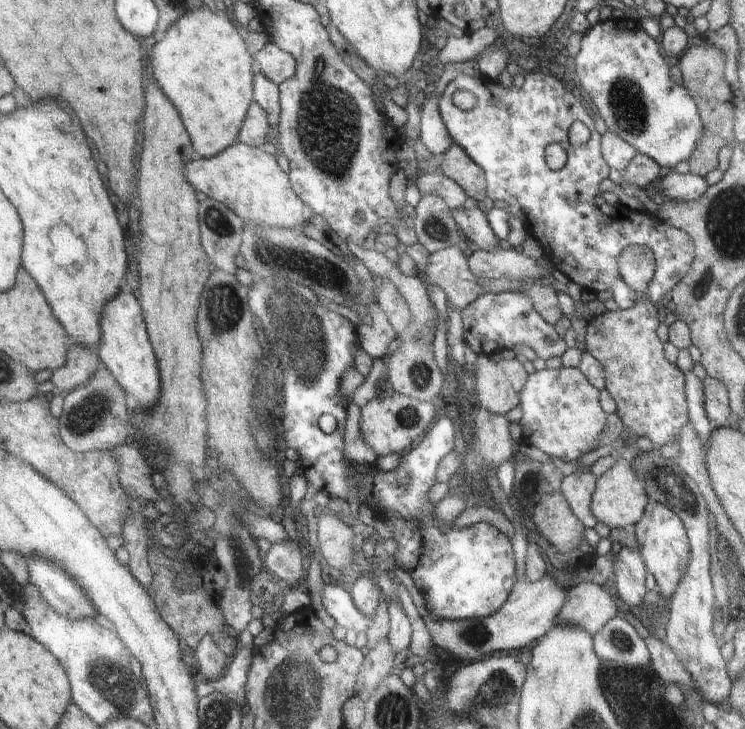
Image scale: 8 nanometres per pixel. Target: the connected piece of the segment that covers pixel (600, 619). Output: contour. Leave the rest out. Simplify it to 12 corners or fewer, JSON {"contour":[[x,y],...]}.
{"contour":[[592,582],[569,590],[560,626],[597,635],[618,614],[614,599]]}

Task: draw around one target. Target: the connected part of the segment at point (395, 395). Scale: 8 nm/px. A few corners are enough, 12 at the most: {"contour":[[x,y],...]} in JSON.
{"contour":[[385,390],[361,409],[377,459],[410,446],[434,420],[432,401]]}

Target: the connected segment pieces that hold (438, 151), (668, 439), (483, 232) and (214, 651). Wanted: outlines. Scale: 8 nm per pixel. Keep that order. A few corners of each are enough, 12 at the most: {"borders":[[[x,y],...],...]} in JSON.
{"borders":[[[476,60],[448,62],[420,108],[420,142],[441,157],[453,142],[438,111],[460,72],[482,77]],[[627,247],[619,276],[637,304],[587,318],[626,434],[679,444],[684,374],[662,356],[644,300],[648,250]],[[472,198],[452,216],[476,250],[498,248],[486,214]],[[210,636],[198,644],[193,660],[202,679],[225,674],[230,658]]]}

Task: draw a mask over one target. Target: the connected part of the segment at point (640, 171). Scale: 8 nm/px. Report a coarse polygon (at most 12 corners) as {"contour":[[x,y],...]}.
{"contour":[[637,153],[625,171],[610,179],[644,190],[659,179],[661,167]]}

